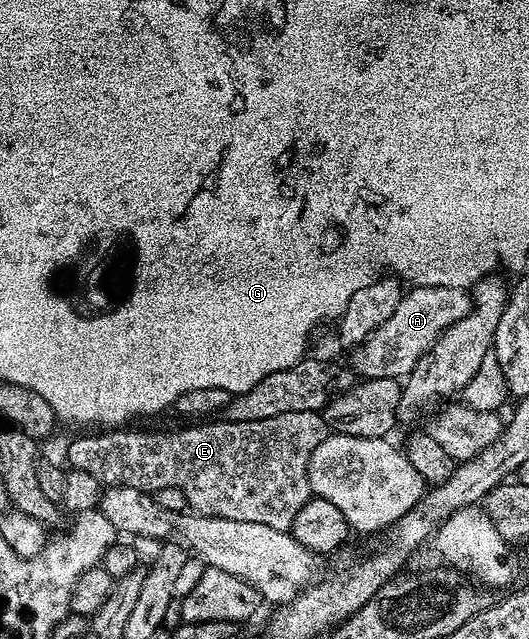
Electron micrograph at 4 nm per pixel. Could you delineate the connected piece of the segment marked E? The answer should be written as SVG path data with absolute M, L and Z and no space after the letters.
M320 411L286 412L285 415L272 416L267 420L249 420L248 423L233 423L224 420L203 420L198 424L187 424L184 430L131 430L135 428L109 428L104 432L87 432L84 438L75 438L67 446L66 465L72 470L89 472L89 475L107 486L128 486L144 490L145 493L154 495L161 489L179 489L186 498L188 507L194 513L206 514L208 518L228 518L229 520L249 520L249 524L269 524L269 528L290 531L291 525L297 520L301 508L313 497L309 480L309 460L329 433L326 420Z

